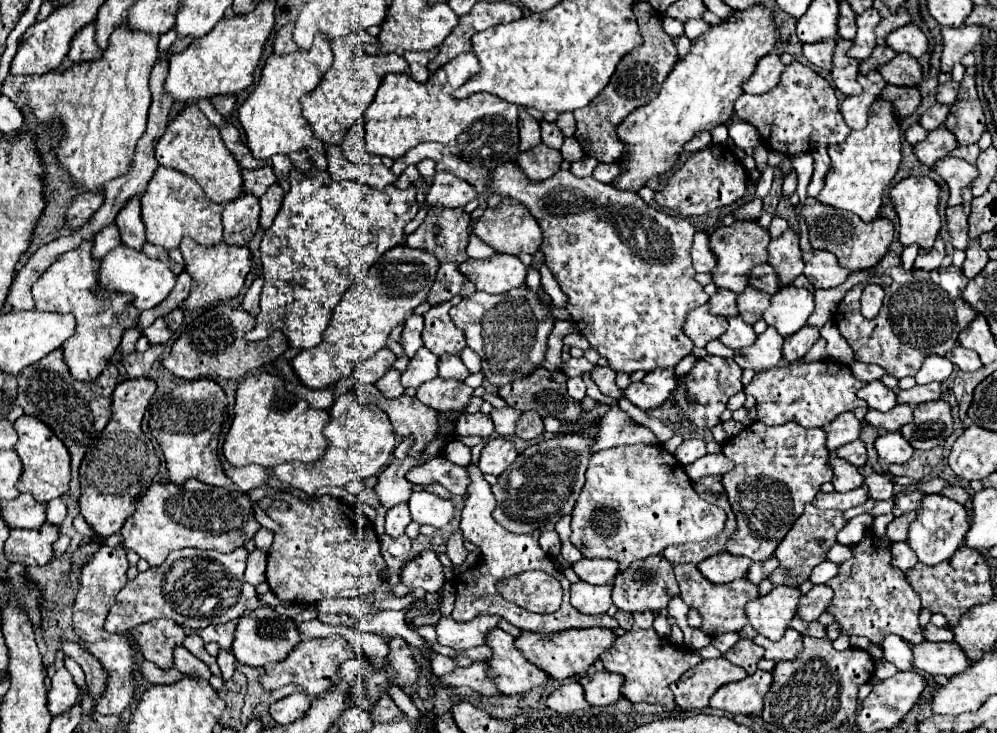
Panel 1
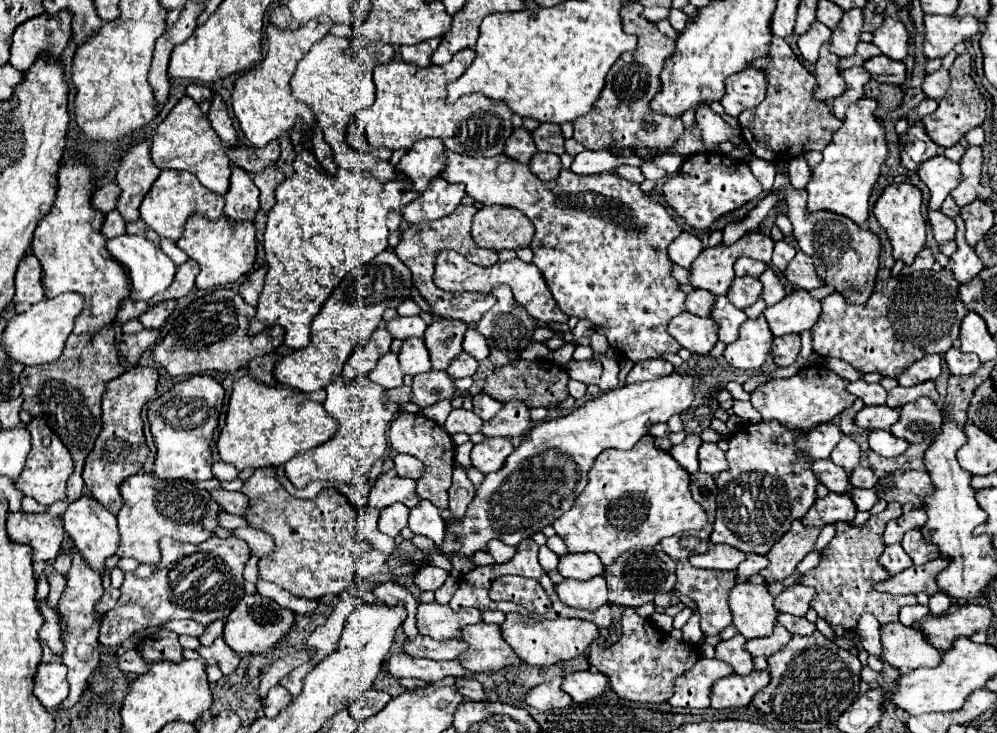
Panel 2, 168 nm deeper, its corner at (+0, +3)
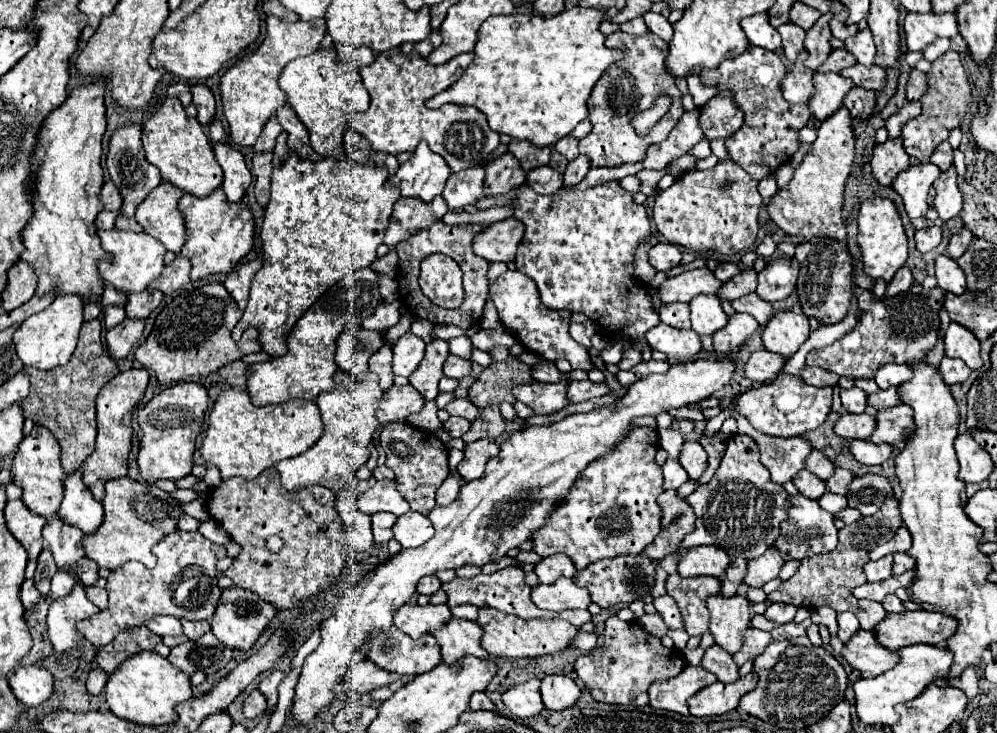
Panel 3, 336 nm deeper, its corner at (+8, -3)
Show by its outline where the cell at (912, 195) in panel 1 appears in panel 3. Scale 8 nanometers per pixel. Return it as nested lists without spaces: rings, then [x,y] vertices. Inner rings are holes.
[[[874,197],[868,199],[860,205],[860,213],[858,213],[858,243],[862,249],[862,261],[864,261],[864,271],[872,277],[872,279],[886,279],[890,281],[894,277],[894,273],[906,263],[908,259],[908,239],[904,233],[904,225],[900,219],[900,213],[896,209],[896,205],[890,199],[882,199],[882,197]]]

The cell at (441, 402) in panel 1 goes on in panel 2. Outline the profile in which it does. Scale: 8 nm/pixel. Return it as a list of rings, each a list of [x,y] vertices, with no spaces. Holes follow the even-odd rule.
[[[428,371],[428,373],[418,373],[412,377],[412,393],[410,401],[416,403],[420,409],[434,405],[442,399],[452,399],[454,395],[454,385],[452,379],[448,377],[446,371]]]

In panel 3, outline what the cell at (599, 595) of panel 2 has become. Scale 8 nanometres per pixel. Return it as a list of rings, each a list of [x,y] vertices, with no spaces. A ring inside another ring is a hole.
[[[558,579],[552,585],[536,585],[532,589],[532,601],[540,609],[564,611],[564,609],[588,609],[592,603],[588,591],[578,587],[572,579]]]

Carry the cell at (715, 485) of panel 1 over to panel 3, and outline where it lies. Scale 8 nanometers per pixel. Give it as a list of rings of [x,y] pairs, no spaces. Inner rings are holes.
[[[676,489],[664,491],[658,499],[660,507],[664,509],[664,523],[660,535],[644,549],[646,557],[660,561],[670,553],[682,551],[682,541],[688,533],[696,527],[696,515],[692,513],[692,505],[686,497],[678,497]]]

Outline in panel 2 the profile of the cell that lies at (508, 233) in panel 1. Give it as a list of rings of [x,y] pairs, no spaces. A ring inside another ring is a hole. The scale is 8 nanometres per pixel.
[[[482,207],[474,215],[472,223],[472,239],[478,247],[484,249],[520,249],[528,247],[534,237],[532,223],[524,213],[512,207]]]

